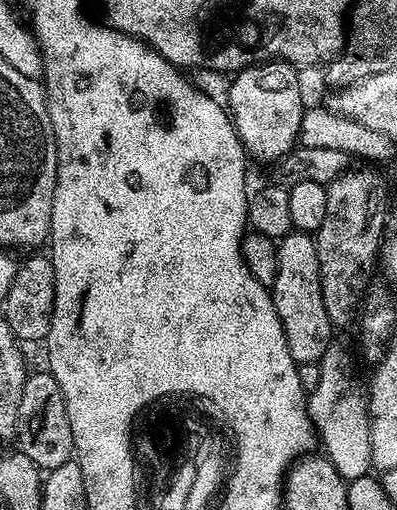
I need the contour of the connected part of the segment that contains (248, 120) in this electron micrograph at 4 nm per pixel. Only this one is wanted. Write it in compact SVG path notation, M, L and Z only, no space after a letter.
M268 60L242 69L231 79L228 115L234 121L247 157L273 162L295 147L304 111L298 75L300 72L295 65L283 60Z

